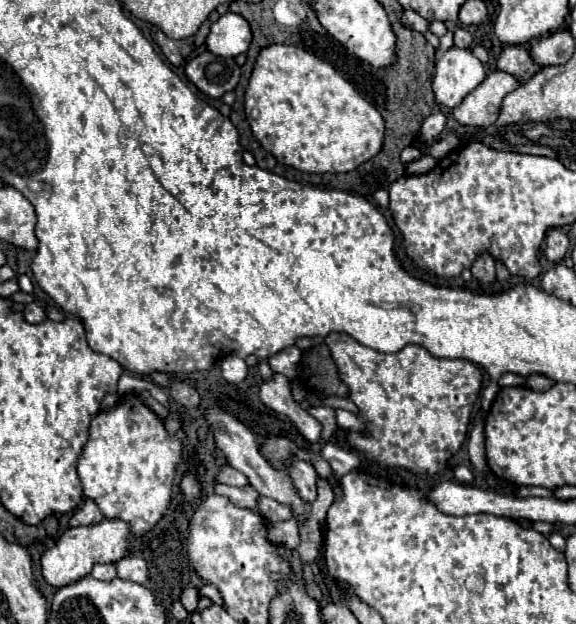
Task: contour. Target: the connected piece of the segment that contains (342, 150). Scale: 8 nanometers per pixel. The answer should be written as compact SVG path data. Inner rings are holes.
M296 46L262 48L244 94L244 112L254 138L280 164L302 172L350 172L376 156L384 140L380 112L328 62Z

